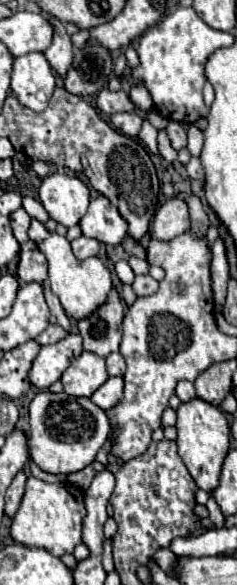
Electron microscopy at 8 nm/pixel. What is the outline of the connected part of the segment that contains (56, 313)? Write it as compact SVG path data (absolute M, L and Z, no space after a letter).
M42 282L42 290L44 290L44 296L46 296L46 304L48 304L48 308L50 308L50 322L56 322L56 324L60 324L64 330L70 332L70 330L72 330L70 318L68 318L66 312L62 310L58 298L52 294L50 284L48 284L48 282Z

